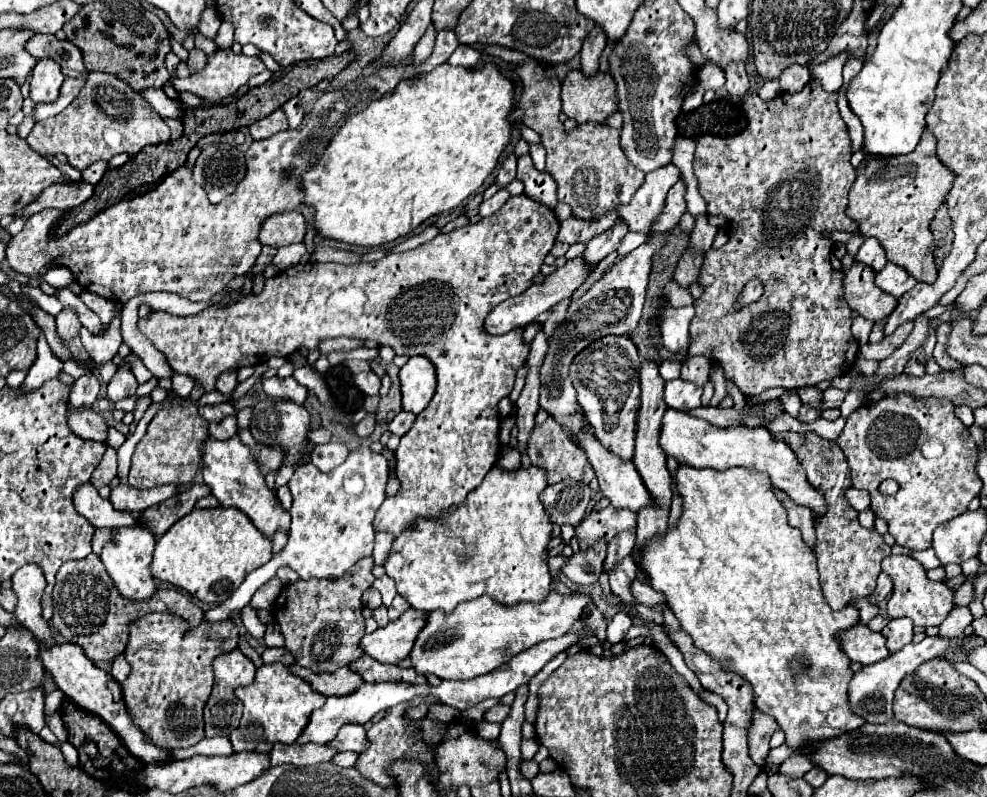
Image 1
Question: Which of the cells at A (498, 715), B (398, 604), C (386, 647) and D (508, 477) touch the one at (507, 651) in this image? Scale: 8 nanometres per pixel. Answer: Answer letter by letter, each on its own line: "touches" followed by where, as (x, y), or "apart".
A: apart
B: apart
C: touches (418, 634)
D: touches (491, 598)

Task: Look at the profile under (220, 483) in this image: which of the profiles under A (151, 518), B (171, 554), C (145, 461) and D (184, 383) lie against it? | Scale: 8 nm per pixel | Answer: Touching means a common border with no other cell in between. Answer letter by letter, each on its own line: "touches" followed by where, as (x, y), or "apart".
A: touches (209, 486)
B: touches (249, 518)
C: touches (201, 447)
D: apart

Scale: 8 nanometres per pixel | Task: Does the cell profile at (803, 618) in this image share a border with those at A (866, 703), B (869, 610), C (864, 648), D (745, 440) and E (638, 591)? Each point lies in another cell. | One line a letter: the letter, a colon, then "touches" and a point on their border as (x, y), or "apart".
A: touches (848, 702)
B: touches (856, 609)
C: touches (839, 641)
D: touches (731, 467)
E: touches (658, 590)

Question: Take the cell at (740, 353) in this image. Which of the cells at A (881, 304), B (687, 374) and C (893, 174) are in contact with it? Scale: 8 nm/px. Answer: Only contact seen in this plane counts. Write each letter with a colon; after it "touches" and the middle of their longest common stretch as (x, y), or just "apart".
A: touches (842, 292)
B: touches (703, 356)
C: touches (847, 203)

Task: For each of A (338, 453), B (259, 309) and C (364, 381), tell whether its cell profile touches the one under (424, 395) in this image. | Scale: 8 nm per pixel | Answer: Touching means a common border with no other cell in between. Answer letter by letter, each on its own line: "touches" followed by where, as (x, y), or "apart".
A: apart
B: touches (435, 377)
C: apart

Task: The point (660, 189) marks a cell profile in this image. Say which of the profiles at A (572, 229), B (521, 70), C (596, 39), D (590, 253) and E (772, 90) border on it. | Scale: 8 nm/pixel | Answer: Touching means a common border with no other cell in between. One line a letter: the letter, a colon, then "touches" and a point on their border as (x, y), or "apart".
A: touches (618, 214)
B: touches (633, 194)
C: apart
D: touches (626, 223)
E: apart

